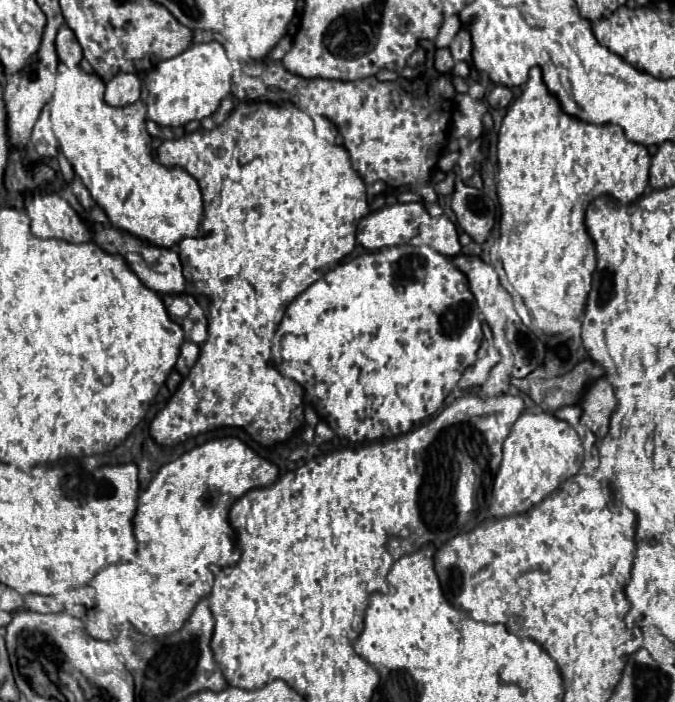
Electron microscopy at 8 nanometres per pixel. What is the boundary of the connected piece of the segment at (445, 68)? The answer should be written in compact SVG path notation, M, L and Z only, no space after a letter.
M447 50L435 52L435 68L439 72L449 72L453 68L453 58L451 58L451 54L447 54Z

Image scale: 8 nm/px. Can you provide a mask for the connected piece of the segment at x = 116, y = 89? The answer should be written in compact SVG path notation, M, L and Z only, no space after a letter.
M115 74L105 84L105 102L109 106L127 106L139 100L141 94L141 82L137 74Z

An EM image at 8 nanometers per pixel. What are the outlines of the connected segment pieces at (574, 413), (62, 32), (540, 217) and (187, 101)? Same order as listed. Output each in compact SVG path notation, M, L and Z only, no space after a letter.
M577 404L575 406L563 406L563 408L555 410L553 416L559 418L559 420L565 420L569 424L577 424L579 418L581 418L581 406L577 406Z
M61 26L57 36L55 36L55 48L57 48L57 56L59 60L69 66L69 68L75 68L79 66L81 58L83 58L83 50L73 34L73 30L69 30L67 26Z
M535 66L529 72L527 82L523 84L521 96L515 98L507 108L505 118L501 122L499 128L499 142L497 142L497 160L499 160L499 174L497 174L497 196L499 196L499 204L501 204L501 238L498 238L489 251L490 261L496 265L496 272L498 273L500 282L504 288L512 295L514 299L515 308L519 315L522 316L522 321L535 334L535 336L542 337L543 334L556 335L561 330L564 330L564 319L579 318L585 310L585 302L587 296L591 292L591 274L595 270L595 244L593 238L587 232L585 226L585 208L587 202L591 202L593 198L601 196L601 194L611 194L617 196L617 200L621 204L629 204L635 202L647 188L649 184L649 166L651 166L651 156L647 152L647 148L643 144L637 142L629 142L625 138L625 132L621 126L615 124L587 124L579 118L569 116L567 112L563 112L559 100L547 90L545 82L543 82L543 74L541 68Z
M219 42L191 44L185 52L159 62L149 74L147 118L161 126L185 126L191 120L211 116L221 100L231 94L231 74L231 62Z

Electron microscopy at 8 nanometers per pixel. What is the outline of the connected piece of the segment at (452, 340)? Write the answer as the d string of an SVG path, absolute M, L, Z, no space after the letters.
M395 246L395 248L383 248L375 252L361 254L349 262L337 264L331 268L327 274L323 274L317 282L313 282L303 294L299 294L287 308L279 330L275 332L273 338L273 354L271 360L275 368L287 376L299 382L305 390L307 402L315 408L321 420L325 420L339 436L349 438L351 442L375 442L381 438L393 438L399 434L405 434L407 430L413 430L419 426L425 418L433 416L437 410L441 409L445 398L453 390L453 386L459 382L463 370L471 366L477 360L477 350L481 346L483 332L481 332L481 314L479 308L475 306L475 298L467 286L465 274L453 264L451 258L427 248L427 246Z

